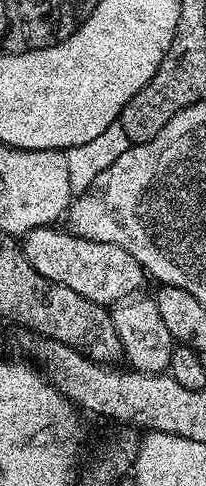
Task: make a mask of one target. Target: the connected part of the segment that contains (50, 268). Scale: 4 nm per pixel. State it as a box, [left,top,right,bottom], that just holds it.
[21,225,145,307]

